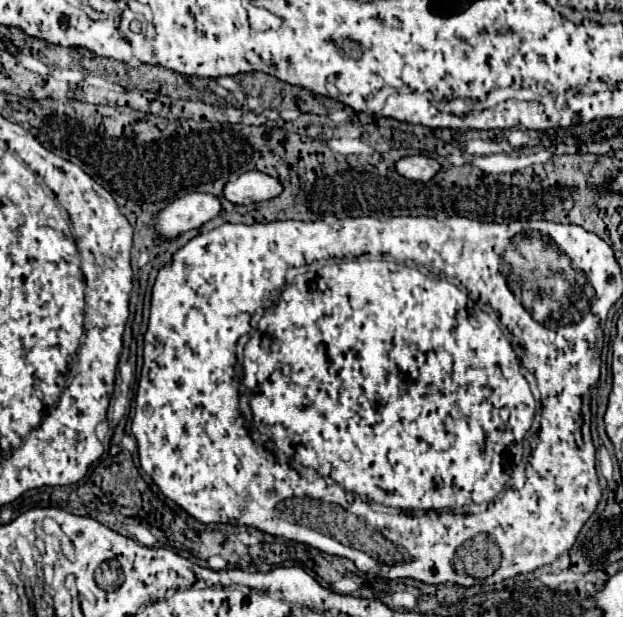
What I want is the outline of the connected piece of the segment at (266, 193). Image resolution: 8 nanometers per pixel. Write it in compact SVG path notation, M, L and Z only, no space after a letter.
M245 172L231 178L223 188L223 198L233 204L251 204L261 200L271 200L281 194L281 182L273 180L263 172Z

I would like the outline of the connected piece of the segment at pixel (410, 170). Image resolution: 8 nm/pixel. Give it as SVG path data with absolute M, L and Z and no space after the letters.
M407 156L395 164L395 170L407 180L431 180L439 170L439 164L427 156Z

